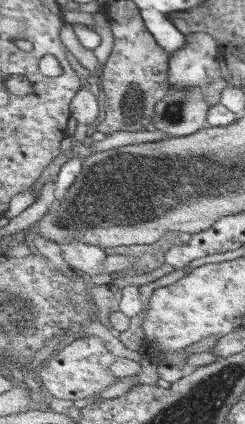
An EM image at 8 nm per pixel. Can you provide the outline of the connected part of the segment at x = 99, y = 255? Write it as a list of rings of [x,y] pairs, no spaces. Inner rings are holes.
[[[73,241],[72,243],[62,243],[64,250],[64,266],[74,267],[77,271],[90,276],[105,275],[104,263],[108,259],[106,248],[83,241]]]

